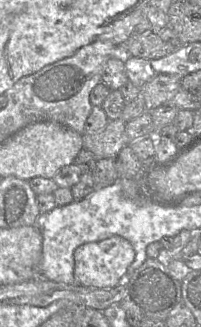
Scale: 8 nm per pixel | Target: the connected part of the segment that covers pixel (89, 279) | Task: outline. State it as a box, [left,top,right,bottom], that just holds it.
[74,235,134,289]

